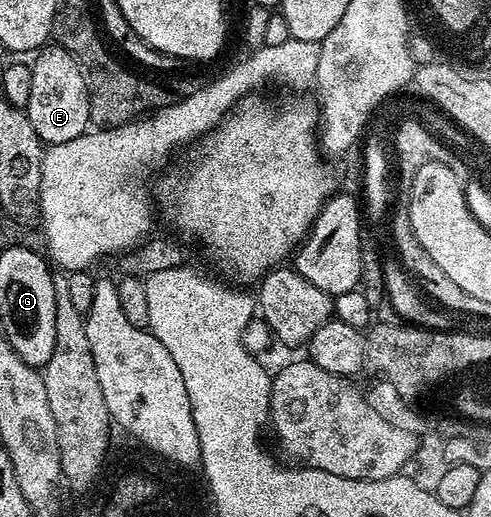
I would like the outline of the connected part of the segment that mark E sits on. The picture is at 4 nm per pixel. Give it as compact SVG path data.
M45 45L35 52L31 60L32 83L27 113L34 133L38 133L41 143L51 145L62 141L74 141L74 137L84 134L90 127L90 97L82 69L70 57L66 49L58 45Z

